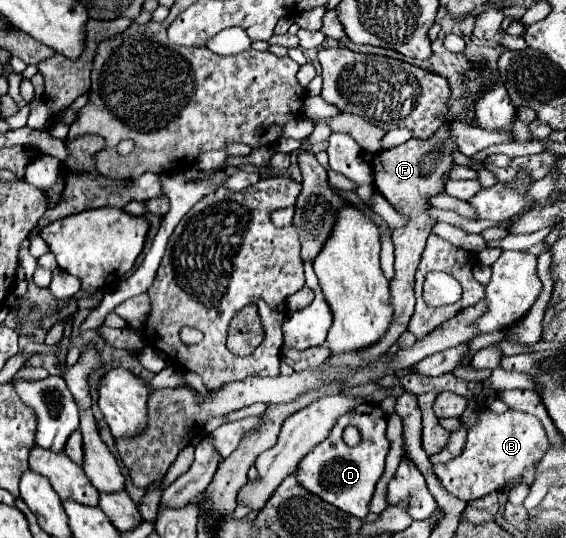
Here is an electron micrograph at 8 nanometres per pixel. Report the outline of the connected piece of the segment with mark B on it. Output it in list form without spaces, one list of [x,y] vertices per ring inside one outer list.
[[[482,408],[482,412],[480,412],[480,422],[478,422],[474,428],[468,430],[468,444],[464,446],[462,454],[450,462],[450,464],[458,464],[458,470],[454,470],[454,468],[450,466],[450,470],[452,470],[454,476],[448,476],[448,462],[446,462],[446,464],[436,464],[436,466],[434,466],[434,474],[440,478],[442,486],[444,486],[450,494],[452,494],[452,492],[460,492],[462,488],[472,488],[472,490],[478,488],[478,494],[486,496],[486,494],[490,494],[490,492],[494,492],[494,490],[496,490],[496,492],[502,490],[510,480],[520,478],[526,468],[534,466],[534,464],[546,454],[548,446],[550,446],[550,444],[548,444],[548,440],[546,440],[546,432],[544,432],[540,420],[536,420],[534,416],[528,416],[528,414],[516,412],[516,410],[508,410],[508,412],[504,412],[504,414],[492,414],[492,410]]]

